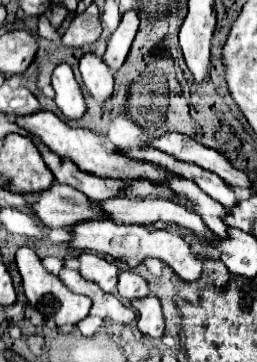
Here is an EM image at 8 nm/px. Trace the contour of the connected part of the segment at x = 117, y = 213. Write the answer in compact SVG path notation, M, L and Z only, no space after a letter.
M114 198L100 202L100 206L110 214L112 220L124 224L152 224L152 222L174 222L190 228L200 238L212 238L212 230L204 226L198 214L182 208L176 202L162 198Z

